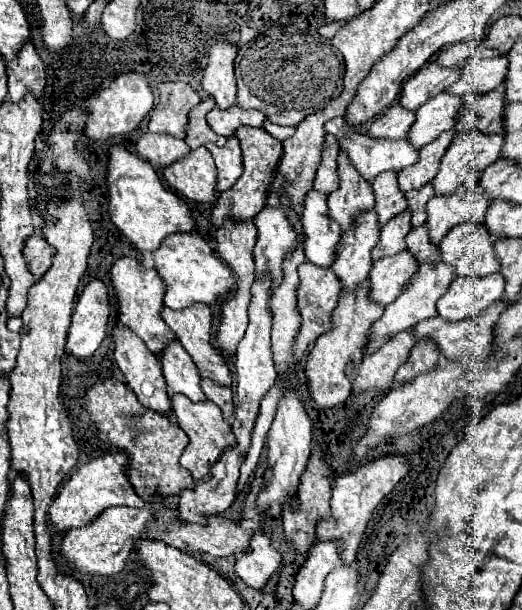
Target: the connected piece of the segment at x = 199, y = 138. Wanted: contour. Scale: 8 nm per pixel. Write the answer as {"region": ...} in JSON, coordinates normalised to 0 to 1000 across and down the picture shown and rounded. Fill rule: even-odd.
{"region":[[[398,159],[391,162],[383,172],[375,172],[368,182],[364,182],[364,202],[360,202],[360,215],[356,215],[356,234],[364,238],[364,244],[379,244],[387,238],[395,238],[398,231],[414,234],[414,238],[429,238],[433,234],[433,225],[421,225],[414,221],[402,205],[395,202],[395,189],[398,182],[410,175],[410,162]]]}

